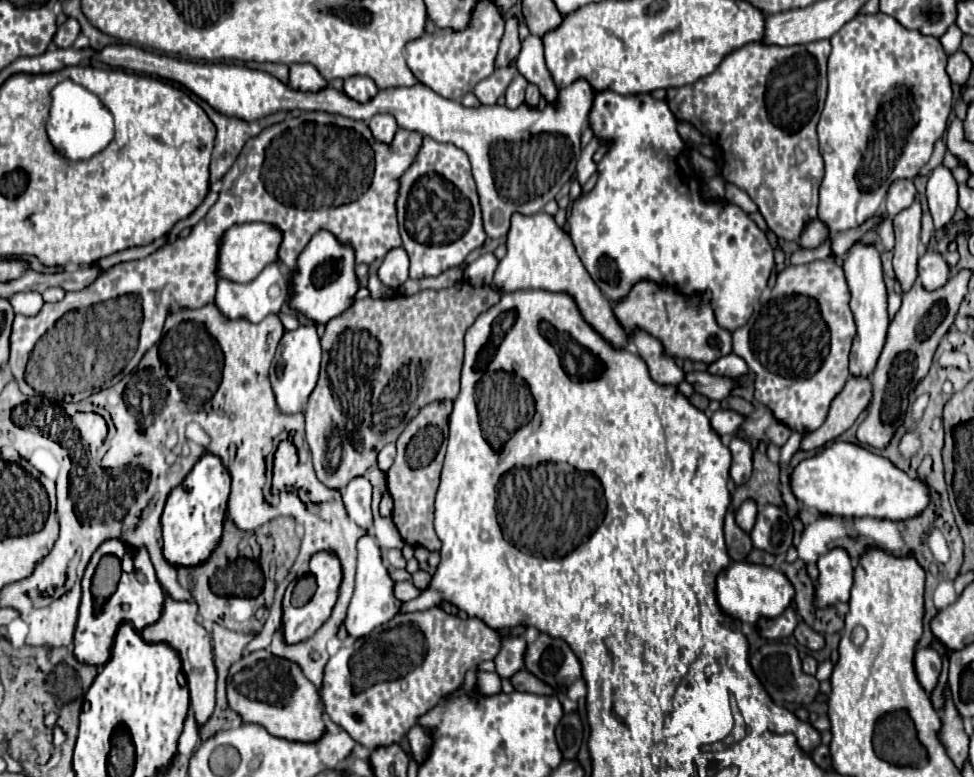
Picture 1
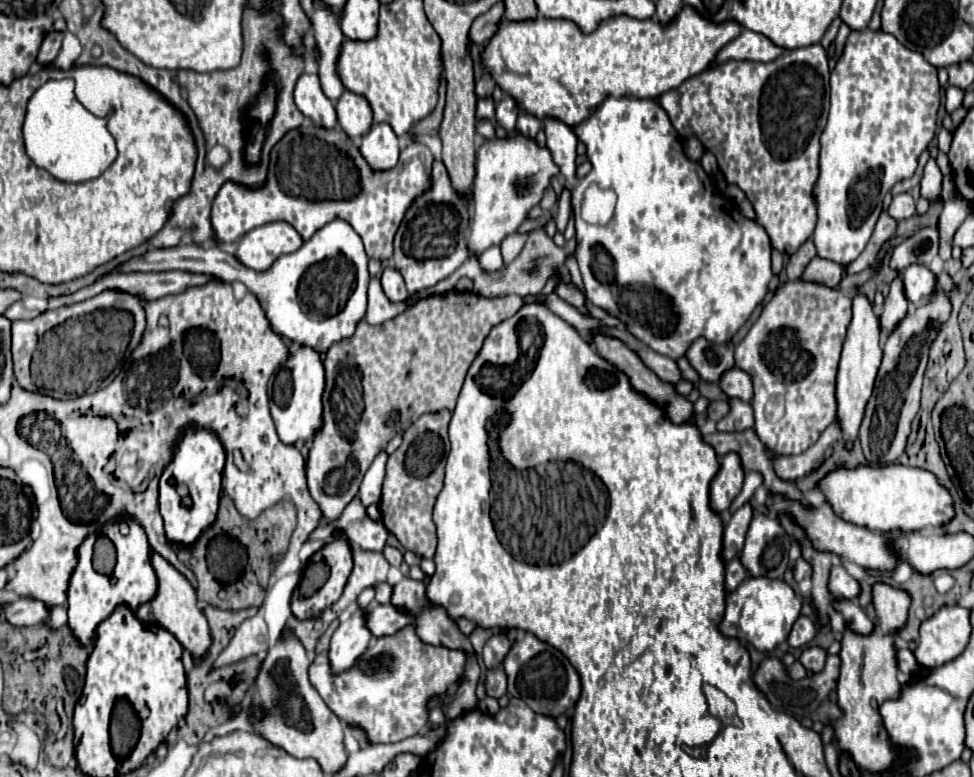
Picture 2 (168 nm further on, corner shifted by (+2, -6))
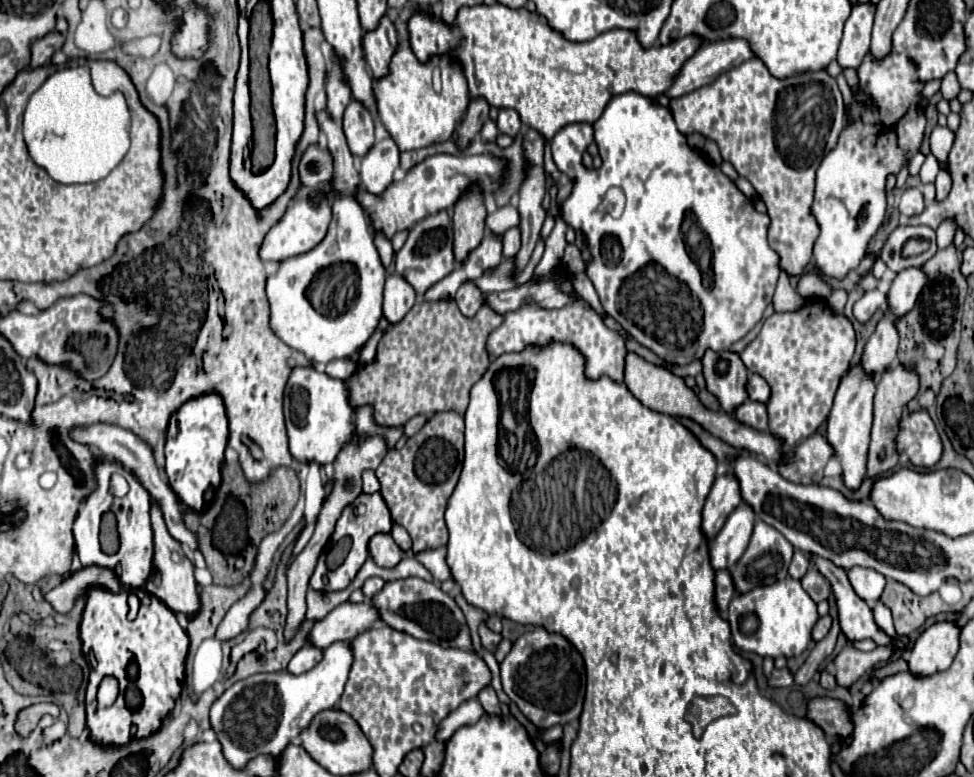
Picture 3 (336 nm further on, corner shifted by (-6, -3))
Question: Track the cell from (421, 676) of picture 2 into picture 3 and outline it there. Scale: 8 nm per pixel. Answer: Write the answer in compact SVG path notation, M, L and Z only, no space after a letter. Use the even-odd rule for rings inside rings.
M303 646L295 656L293 660L289 662L287 666L287 672L291 674L303 674L303 672L309 672L315 668L315 664L319 664L323 658L323 650L321 648L315 648L315 646Z

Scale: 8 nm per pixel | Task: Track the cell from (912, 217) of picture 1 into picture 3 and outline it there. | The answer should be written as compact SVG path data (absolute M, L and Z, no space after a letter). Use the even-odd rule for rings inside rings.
M891 312L879 320L877 330L867 340L867 346L861 358L863 368L867 372L879 374L883 372L883 368L889 368L891 364L897 362L897 346L899 346L897 318L889 318L889 316Z

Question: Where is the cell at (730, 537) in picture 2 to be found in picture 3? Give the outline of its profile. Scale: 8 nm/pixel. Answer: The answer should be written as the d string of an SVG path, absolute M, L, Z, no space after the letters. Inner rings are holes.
M741 502L725 520L721 532L709 544L711 566L715 570L731 570L747 548L755 512L747 502Z

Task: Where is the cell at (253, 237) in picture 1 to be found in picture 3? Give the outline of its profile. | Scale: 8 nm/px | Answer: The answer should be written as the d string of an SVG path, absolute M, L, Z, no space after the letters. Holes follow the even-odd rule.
M293 198L287 206L283 218L265 234L263 244L259 248L259 258L263 262L267 260L285 260L291 256L299 256L315 248L327 234L327 226L331 222L331 206L327 202L321 202L319 206L313 206L307 198Z

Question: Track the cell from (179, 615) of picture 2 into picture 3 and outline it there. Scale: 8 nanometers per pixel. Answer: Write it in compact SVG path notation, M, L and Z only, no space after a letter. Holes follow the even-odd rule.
M155 504L151 506L151 526L155 534L153 538L155 540L155 576L147 580L145 592L161 600L169 610L179 612L191 620L201 610L201 598L199 598L199 588L197 588L195 574L193 574L193 562L185 556L185 552L181 550L181 544L167 532L163 516Z

